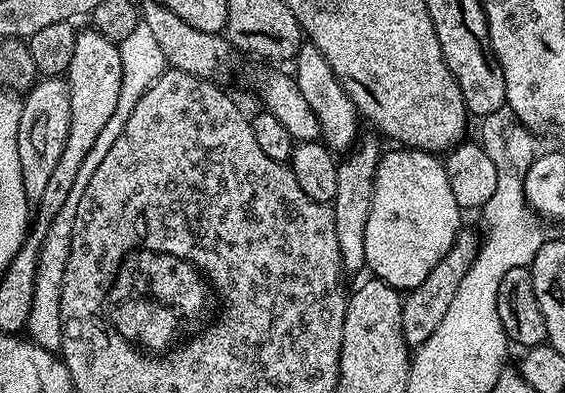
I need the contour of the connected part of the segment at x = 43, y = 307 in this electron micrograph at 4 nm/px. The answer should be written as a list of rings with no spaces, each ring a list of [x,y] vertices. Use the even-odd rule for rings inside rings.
[[[139,22],[136,29],[132,31],[119,44],[121,53],[121,89],[120,97],[117,98],[116,110],[104,125],[103,131],[96,137],[96,142],[88,151],[84,162],[80,165],[80,170],[76,173],[76,178],[72,183],[71,192],[68,193],[66,201],[60,211],[56,213],[49,230],[41,243],[40,257],[37,258],[36,277],[33,285],[32,308],[28,313],[25,325],[27,338],[37,344],[38,347],[46,351],[57,352],[62,346],[62,318],[60,317],[60,297],[63,291],[64,269],[67,267],[68,253],[71,251],[71,227],[75,221],[77,206],[80,205],[81,194],[84,193],[85,186],[88,185],[89,178],[96,173],[97,166],[104,161],[105,154],[116,143],[116,138],[124,131],[124,126],[132,115],[136,107],[136,102],[147,92],[158,80],[163,72],[167,70],[166,58],[157,44],[156,37],[150,32],[144,22]]]

